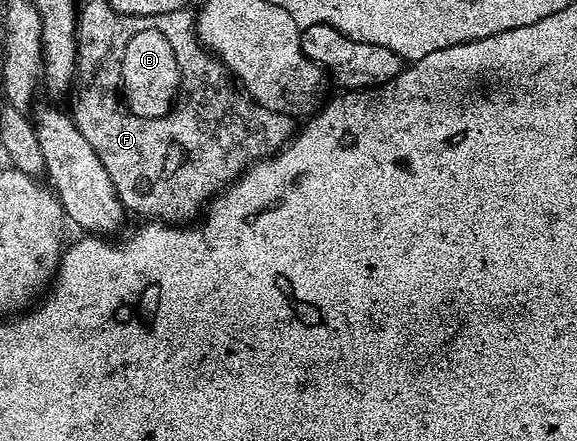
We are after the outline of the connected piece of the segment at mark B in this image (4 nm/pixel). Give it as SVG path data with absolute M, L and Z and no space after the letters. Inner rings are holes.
M142 28L132 34L132 38L128 38L128 46L124 46L122 55L120 95L132 114L148 118L168 114L174 107L181 82L174 41L165 32L155 28Z

